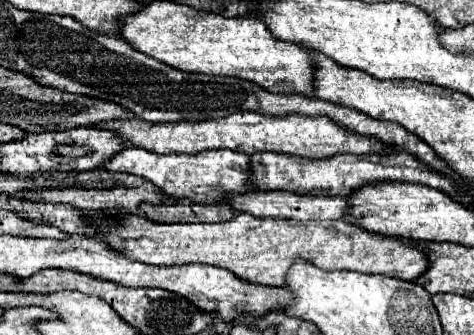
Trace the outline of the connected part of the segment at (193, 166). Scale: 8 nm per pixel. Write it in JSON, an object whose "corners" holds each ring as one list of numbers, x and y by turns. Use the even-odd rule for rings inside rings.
{"corners":[[127,148,117,152,111,160,103,162,109,172,125,172,147,178,169,196,189,198,193,202,217,204,227,194,251,190,249,182,249,156,233,150,205,150,199,154,153,154,141,148]]}

